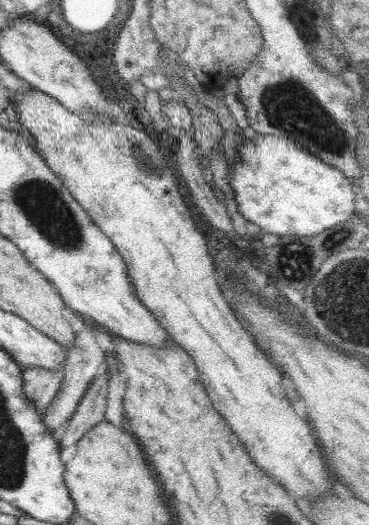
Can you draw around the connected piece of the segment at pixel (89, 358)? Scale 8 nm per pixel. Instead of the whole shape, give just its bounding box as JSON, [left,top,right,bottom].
[42,320,105,433]

